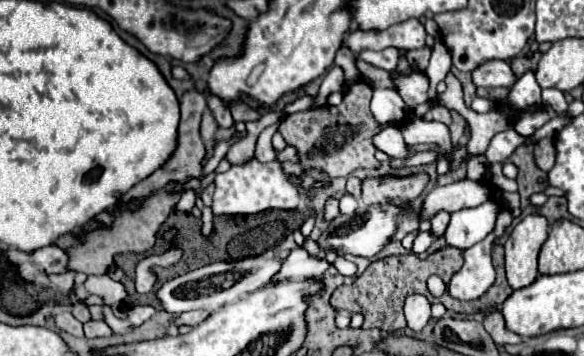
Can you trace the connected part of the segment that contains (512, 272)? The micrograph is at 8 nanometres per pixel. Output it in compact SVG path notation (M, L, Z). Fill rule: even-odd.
M539 214L521 220L505 242L505 274L513 290L529 286L539 278L537 254L547 240L547 220Z

